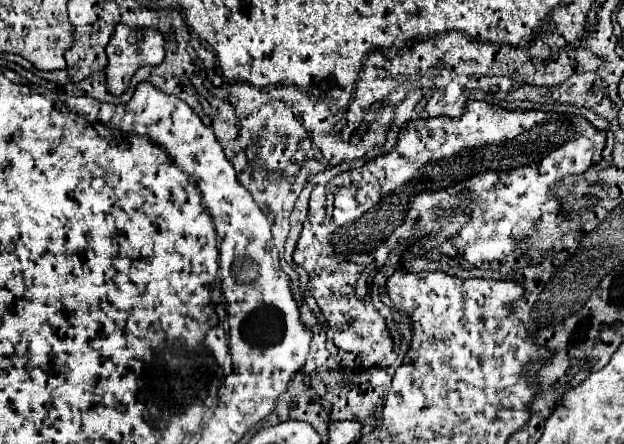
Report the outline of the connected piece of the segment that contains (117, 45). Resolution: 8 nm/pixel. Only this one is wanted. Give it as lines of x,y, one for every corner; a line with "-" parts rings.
117,24
115,32
113,32
113,38
107,44
105,52
107,52
107,58
109,58
107,66
105,66
107,88
113,94
123,94
127,90
129,80
135,74
137,68
149,66
149,64
155,66
155,64
163,62
163,56
165,56
165,52
163,52
163,36
157,30
151,30
151,28
131,28
131,26

